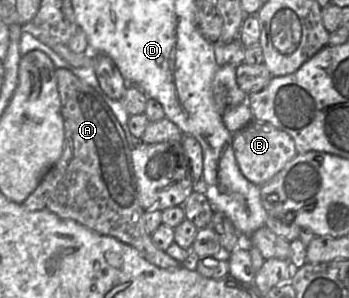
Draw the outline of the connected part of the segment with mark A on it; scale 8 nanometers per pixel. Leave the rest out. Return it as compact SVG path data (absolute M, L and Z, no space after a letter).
M56 68L55 75L64 123L63 153L22 206L29 211L53 212L98 234L114 237L134 247L147 261L160 268L181 266L153 244L145 228L145 210L138 198L131 150L114 113L93 87L70 70Z

